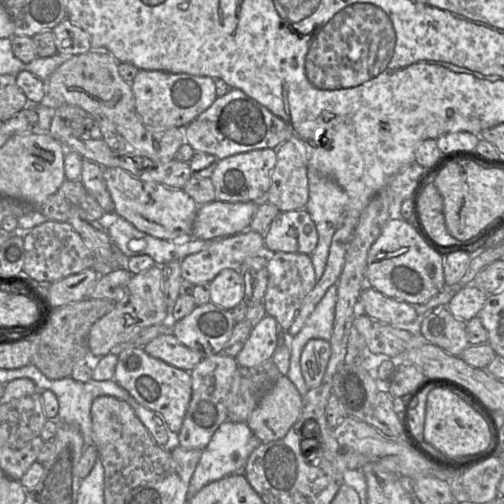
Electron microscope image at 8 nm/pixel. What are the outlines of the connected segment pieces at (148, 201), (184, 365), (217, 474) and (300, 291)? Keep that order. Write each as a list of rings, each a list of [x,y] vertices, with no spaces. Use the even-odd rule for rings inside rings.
[[[117,167],[104,168],[104,180],[114,205],[114,214],[138,230],[167,240],[192,238],[192,227],[199,205],[181,188],[171,188],[156,181],[140,180]]]
[[[165,332],[154,338],[143,349],[148,355],[188,372],[203,359],[200,352],[179,342],[171,332]]]
[[[225,421],[213,434],[190,480],[188,500],[206,485],[235,473],[243,473],[243,469],[251,453],[260,445],[260,440],[253,434],[246,422]]]
[[[288,252],[268,253],[268,284],[263,303],[267,315],[276,319],[281,331],[289,330],[303,301],[316,283],[311,255]]]

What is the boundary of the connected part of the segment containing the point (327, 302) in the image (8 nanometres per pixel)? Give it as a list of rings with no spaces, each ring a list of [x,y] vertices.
[[[332,285],[316,305],[300,332],[293,337],[289,337],[290,364],[286,376],[302,397],[310,390],[301,372],[300,358],[302,350],[311,339],[323,339],[326,341],[331,339],[336,302],[337,285]]]

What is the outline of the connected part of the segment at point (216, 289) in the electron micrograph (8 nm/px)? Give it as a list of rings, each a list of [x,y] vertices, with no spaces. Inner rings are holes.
[[[223,269],[210,282],[210,301],[224,309],[232,310],[243,300],[243,280],[239,271]]]

